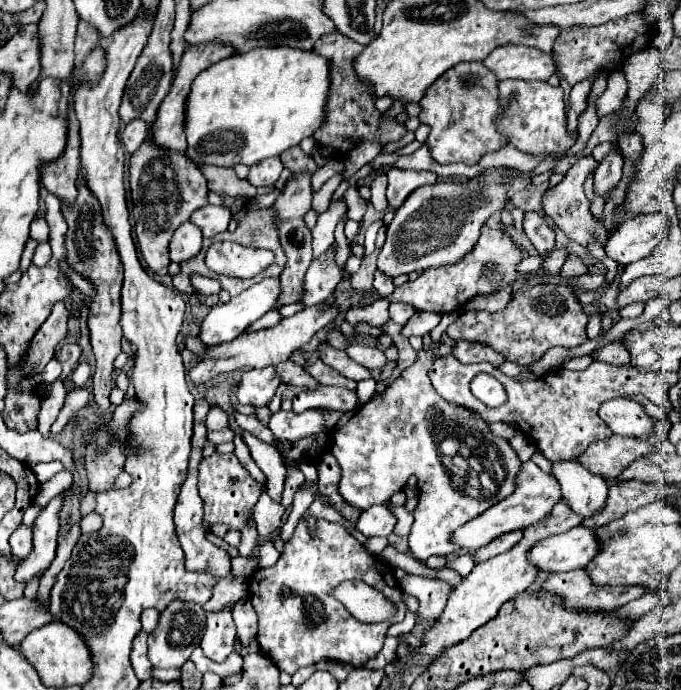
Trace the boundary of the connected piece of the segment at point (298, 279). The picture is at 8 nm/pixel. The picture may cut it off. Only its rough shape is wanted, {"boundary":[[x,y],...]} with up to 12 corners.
{"boundary":[[310,171],[292,173],[274,203],[286,269],[274,309],[296,303],[310,265]]}

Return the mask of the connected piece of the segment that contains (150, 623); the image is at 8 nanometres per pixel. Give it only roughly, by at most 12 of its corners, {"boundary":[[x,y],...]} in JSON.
{"boundary":[[144,609],[142,629],[144,631],[154,631],[156,619],[160,613],[156,609]]}

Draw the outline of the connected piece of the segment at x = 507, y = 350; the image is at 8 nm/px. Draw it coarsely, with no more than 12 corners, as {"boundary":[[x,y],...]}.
{"boundary":[[570,285],[520,289],[502,311],[462,313],[454,341],[528,365],[588,341]]}

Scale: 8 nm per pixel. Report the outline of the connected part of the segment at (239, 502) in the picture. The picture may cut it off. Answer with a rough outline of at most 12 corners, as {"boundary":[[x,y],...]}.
{"boundary":[[234,453],[200,461],[204,519],[238,529],[242,557],[259,542],[248,522],[264,487]]}

